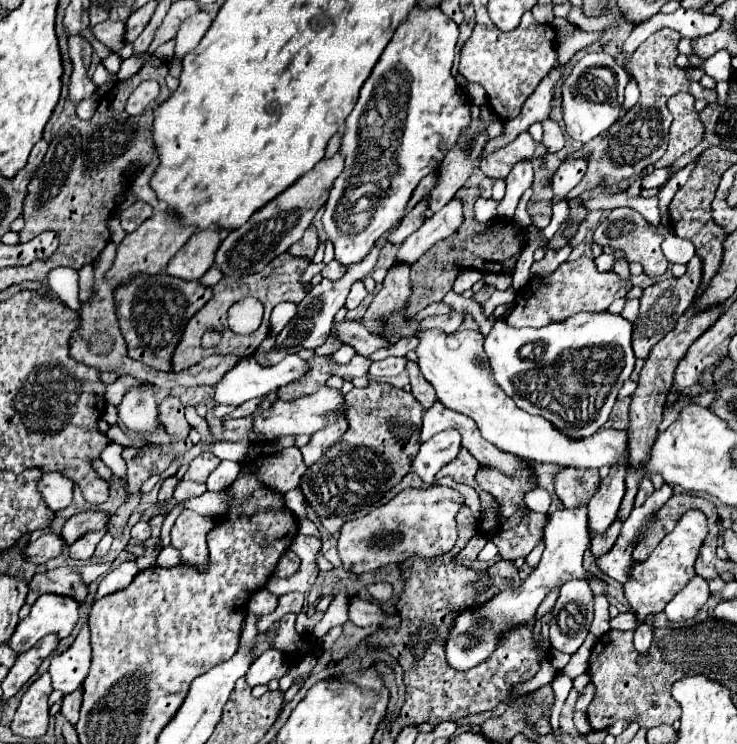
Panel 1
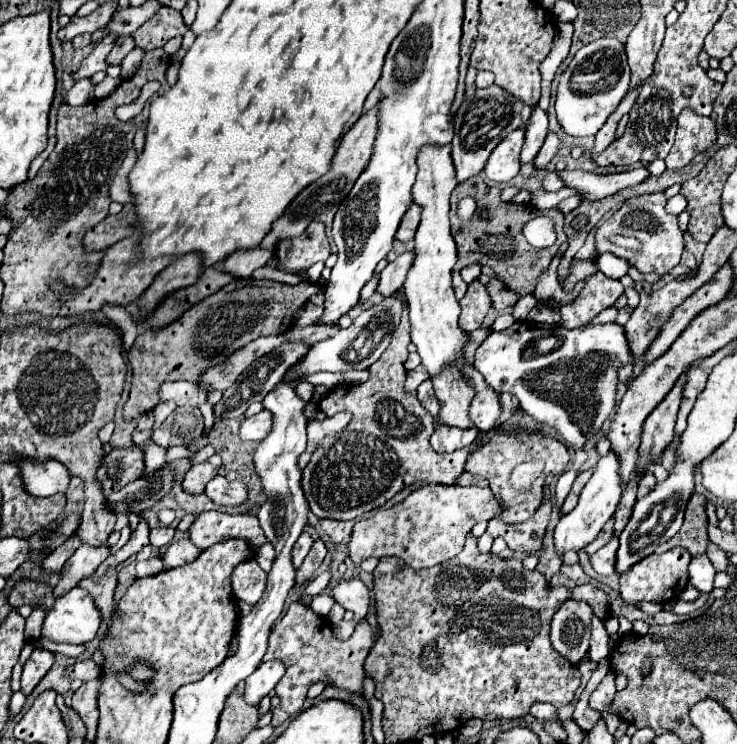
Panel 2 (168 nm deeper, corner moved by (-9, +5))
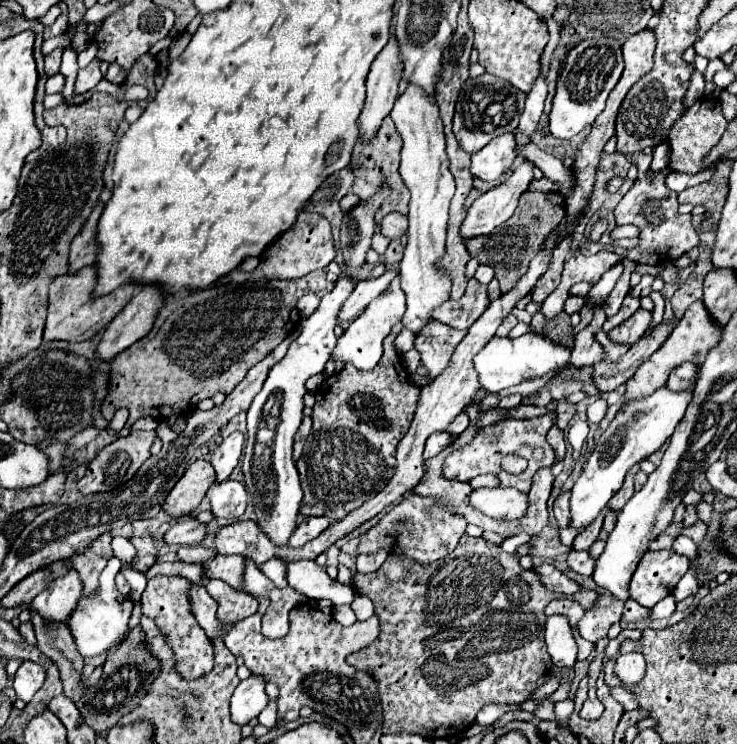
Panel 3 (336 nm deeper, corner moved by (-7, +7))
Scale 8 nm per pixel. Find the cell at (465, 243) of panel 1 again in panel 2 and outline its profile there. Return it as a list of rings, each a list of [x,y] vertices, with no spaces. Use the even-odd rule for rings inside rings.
[[[479,175],[461,183],[451,195],[451,233],[453,233],[453,239],[457,241],[457,249],[459,249],[459,261],[457,261],[455,269],[459,271],[465,265],[481,263],[481,265],[491,267],[497,273],[497,277],[501,279],[501,283],[507,289],[515,291],[519,297],[533,295],[535,285],[539,281],[539,275],[549,267],[549,263],[559,247],[559,245],[553,245],[547,249],[533,249],[527,243],[527,239],[523,237],[523,225],[537,215],[549,215],[555,221],[557,237],[565,237],[563,215],[559,209],[539,211],[531,203],[505,203],[505,201],[501,201],[501,187],[485,185],[485,181]],[[463,197],[473,197],[479,207],[487,207],[491,211],[491,219],[481,221],[481,219],[473,217],[469,221],[463,221],[461,217],[457,217],[457,205]]]

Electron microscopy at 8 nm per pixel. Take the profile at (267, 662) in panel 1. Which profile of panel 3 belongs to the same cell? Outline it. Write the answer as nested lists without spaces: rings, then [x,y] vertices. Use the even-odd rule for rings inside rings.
[[[251,675],[239,683],[231,697],[231,719],[239,725],[249,723],[269,703],[265,693],[267,679],[263,675]]]

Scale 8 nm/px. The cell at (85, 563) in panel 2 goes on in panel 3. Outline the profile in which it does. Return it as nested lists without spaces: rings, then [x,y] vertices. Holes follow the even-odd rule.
[[[71,567],[65,577],[55,579],[43,593],[39,593],[29,607],[39,611],[45,619],[65,623],[67,613],[71,613],[81,593],[83,593],[83,581],[79,579],[75,567]]]

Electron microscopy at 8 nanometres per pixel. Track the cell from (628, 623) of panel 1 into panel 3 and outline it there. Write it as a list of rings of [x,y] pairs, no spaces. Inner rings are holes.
[[[599,593],[595,605],[591,609],[587,609],[587,613],[583,615],[583,619],[579,621],[579,625],[577,625],[579,633],[587,641],[593,641],[593,643],[597,643],[599,639],[607,637],[609,627],[613,623],[621,621],[624,604],[623,601],[619,601],[613,595]]]

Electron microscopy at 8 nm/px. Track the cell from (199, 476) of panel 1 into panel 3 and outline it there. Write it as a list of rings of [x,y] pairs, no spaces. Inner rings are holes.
[[[197,459],[195,463],[189,465],[185,475],[177,481],[173,491],[167,495],[163,509],[173,517],[193,513],[193,509],[203,501],[205,491],[213,481],[215,481],[215,471],[211,463],[205,459]]]

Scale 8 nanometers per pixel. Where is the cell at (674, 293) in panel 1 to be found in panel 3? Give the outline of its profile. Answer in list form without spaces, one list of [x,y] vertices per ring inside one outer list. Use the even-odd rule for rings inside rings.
[[[637,309],[625,323],[621,323],[619,327],[609,331],[609,339],[613,343],[623,343],[623,345],[633,345],[635,341],[639,341],[645,331],[651,325],[651,311],[647,309]]]

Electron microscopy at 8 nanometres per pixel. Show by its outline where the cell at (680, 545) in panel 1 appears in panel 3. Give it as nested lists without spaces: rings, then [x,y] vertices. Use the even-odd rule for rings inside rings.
[[[673,549],[665,551],[647,551],[637,565],[637,571],[631,579],[631,599],[643,607],[653,607],[665,595],[669,595],[677,581],[689,569],[689,559],[675,553]]]

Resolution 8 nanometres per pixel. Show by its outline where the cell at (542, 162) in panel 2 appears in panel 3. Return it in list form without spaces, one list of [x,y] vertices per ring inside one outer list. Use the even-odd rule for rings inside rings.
[[[523,161],[505,183],[481,195],[469,207],[467,217],[461,223],[461,237],[469,239],[477,235],[489,235],[495,227],[505,223],[513,215],[519,195],[525,193],[527,185],[533,181],[533,171],[535,165],[531,161]]]

